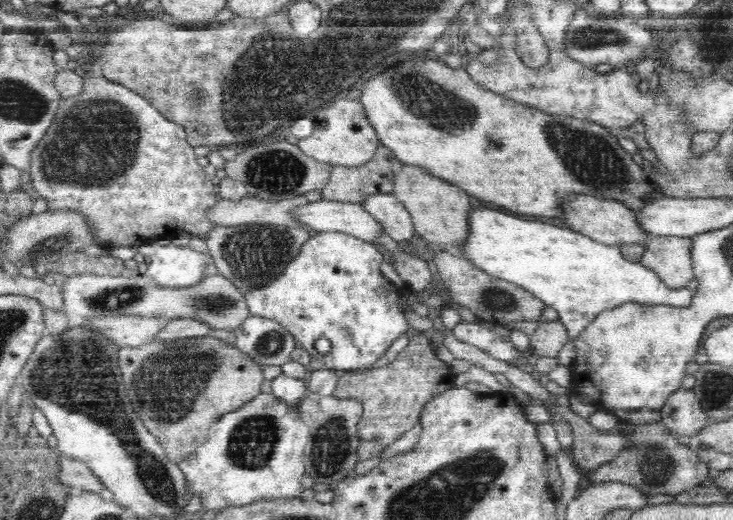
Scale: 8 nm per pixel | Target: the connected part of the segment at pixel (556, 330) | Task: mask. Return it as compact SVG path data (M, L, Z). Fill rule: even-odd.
M558 320L540 324L529 336L529 344L537 356L554 358L570 338L565 326Z

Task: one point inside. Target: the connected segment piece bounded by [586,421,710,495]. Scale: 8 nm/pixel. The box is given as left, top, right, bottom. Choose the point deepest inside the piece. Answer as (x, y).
(654, 462)

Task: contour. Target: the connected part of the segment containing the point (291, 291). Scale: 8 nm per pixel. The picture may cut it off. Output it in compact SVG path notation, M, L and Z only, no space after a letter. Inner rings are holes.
M340 231L319 232L310 237L299 253L287 264L282 274L266 282L265 285L246 290L244 297L252 316L264 317L282 323L292 332L298 345L310 354L310 357L322 361L326 368L336 368L339 373L363 371L380 360L392 342L406 334L410 324L398 302L398 288L384 278L380 266L386 259L373 243L356 238ZM326 338L330 340L331 350L320 354L314 344Z

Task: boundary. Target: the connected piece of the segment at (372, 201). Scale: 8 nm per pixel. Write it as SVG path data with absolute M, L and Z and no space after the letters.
M392 193L370 194L360 204L379 220L384 232L397 243L412 240L412 236L416 234L410 214Z

